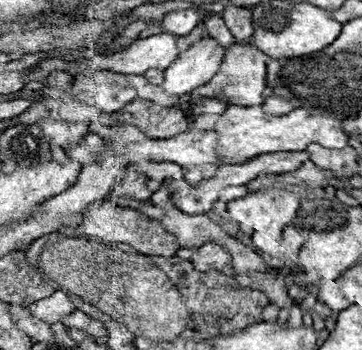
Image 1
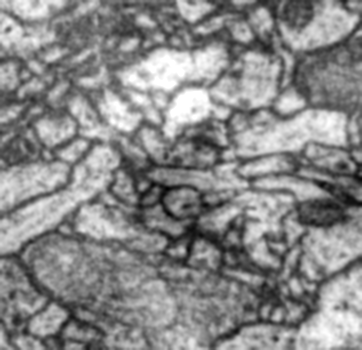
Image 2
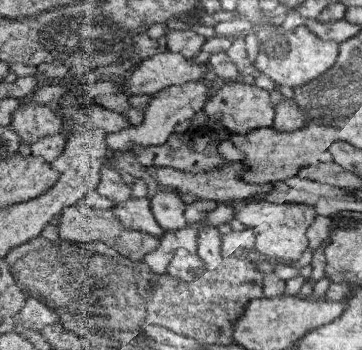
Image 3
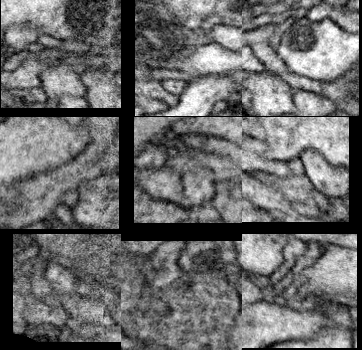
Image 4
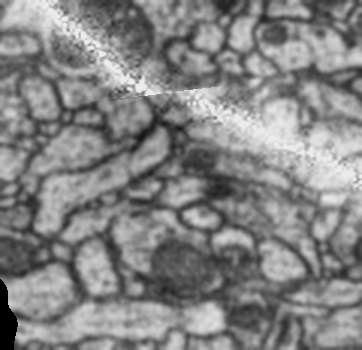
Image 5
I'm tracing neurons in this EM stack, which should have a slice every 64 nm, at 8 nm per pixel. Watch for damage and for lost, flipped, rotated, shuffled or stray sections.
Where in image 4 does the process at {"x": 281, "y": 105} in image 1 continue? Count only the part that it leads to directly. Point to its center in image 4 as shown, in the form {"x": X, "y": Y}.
{"x": 308, "y": 105}

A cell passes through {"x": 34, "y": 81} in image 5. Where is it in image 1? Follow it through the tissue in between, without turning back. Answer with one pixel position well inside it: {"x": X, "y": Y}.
{"x": 58, "y": 134}

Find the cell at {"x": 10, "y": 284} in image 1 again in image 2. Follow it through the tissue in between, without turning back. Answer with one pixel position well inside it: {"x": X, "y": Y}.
{"x": 7, "y": 292}

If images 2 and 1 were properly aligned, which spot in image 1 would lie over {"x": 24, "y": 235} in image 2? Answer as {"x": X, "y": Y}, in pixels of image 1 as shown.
{"x": 33, "y": 233}

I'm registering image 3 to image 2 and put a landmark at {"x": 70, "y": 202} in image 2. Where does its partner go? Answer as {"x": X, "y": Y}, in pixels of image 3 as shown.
{"x": 52, "y": 207}

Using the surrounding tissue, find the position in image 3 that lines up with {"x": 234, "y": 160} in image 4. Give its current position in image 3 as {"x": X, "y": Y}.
{"x": 204, "y": 192}

